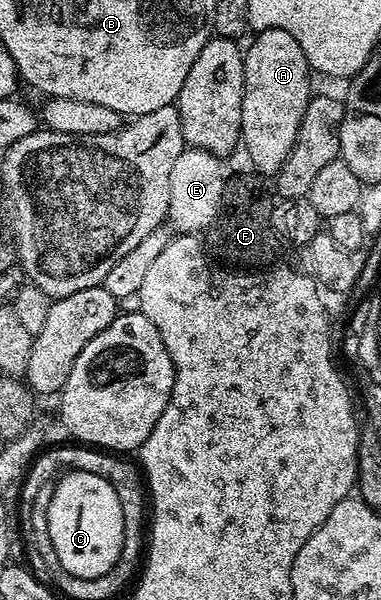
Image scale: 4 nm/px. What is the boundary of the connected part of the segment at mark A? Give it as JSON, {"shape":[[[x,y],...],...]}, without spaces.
{"shape":[[[288,31],[259,32],[244,51],[244,96],[242,97],[242,145],[249,149],[255,170],[272,177],[280,171],[298,137],[302,113],[314,94],[313,76],[302,45]]]}

